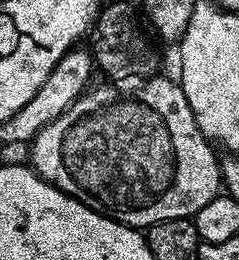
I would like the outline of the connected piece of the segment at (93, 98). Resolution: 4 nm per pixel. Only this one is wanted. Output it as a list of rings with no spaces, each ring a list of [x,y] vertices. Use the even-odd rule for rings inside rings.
[[[163,74],[148,79],[139,100],[122,96],[115,86],[92,87],[79,96],[61,118],[55,118],[36,134],[29,145],[30,167],[45,182],[77,198],[102,216],[113,218],[118,224],[146,230],[157,222],[193,218],[201,206],[220,195],[223,182],[219,169],[221,160],[218,155],[215,157],[212,141],[200,130],[182,84],[171,80],[166,80]]]

